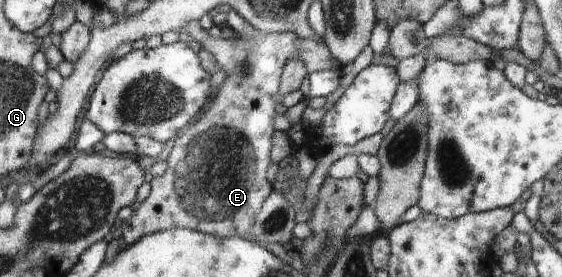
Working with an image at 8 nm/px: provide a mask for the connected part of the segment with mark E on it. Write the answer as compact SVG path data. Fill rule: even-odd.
M191 21L185 23L181 31L188 31L191 35L192 40L197 40L201 44L201 48L211 52L217 60L216 64L219 68L225 70L226 77L224 82L217 89L216 95L213 102L205 110L202 116L198 117L198 121L194 123L193 126L185 127L182 130L181 136L177 138L177 142L174 142L174 146L168 156L167 169L165 173L160 177L153 177L151 184L151 191L149 196L140 203L136 208L133 209L132 215L121 222L122 227L122 239L128 244L132 245L139 241L141 237L145 235L156 233L157 231L162 231L163 229L176 229L184 228L191 229L192 231L201 231L202 233L209 233L210 235L215 235L216 237L229 238L229 237L241 237L251 230L254 222L259 214L259 206L264 204L265 200L271 196L271 182L267 180L265 176L265 170L267 170L267 164L269 164L269 150L271 150L271 136L273 136L273 118L275 118L275 104L277 103L277 94L280 91L280 78L282 75L283 67L289 59L296 59L301 57L305 66L308 69L309 74L317 70L329 70L335 69L341 66L338 60L335 60L327 48L324 41L318 41L317 39L309 37L308 39L301 38L300 35L290 32L284 33L273 33L273 34L261 34L256 39L247 40L242 37L233 36L233 38L222 38L222 37L212 37L209 35L208 31L204 30L199 21Z

